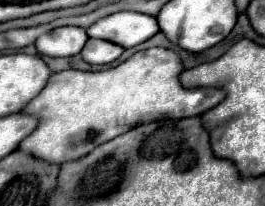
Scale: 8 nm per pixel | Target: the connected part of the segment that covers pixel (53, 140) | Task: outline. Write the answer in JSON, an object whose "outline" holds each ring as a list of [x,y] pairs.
{"outline":[[[169,48],[137,52],[109,70],[57,72],[47,82],[47,88],[43,88],[43,92],[23,110],[25,114],[39,118],[39,128],[23,140],[19,150],[31,152],[47,162],[63,164],[89,154],[95,146],[109,142],[143,122],[199,116],[225,100],[225,90],[221,88],[185,88],[179,80],[181,72],[181,56]]]}

